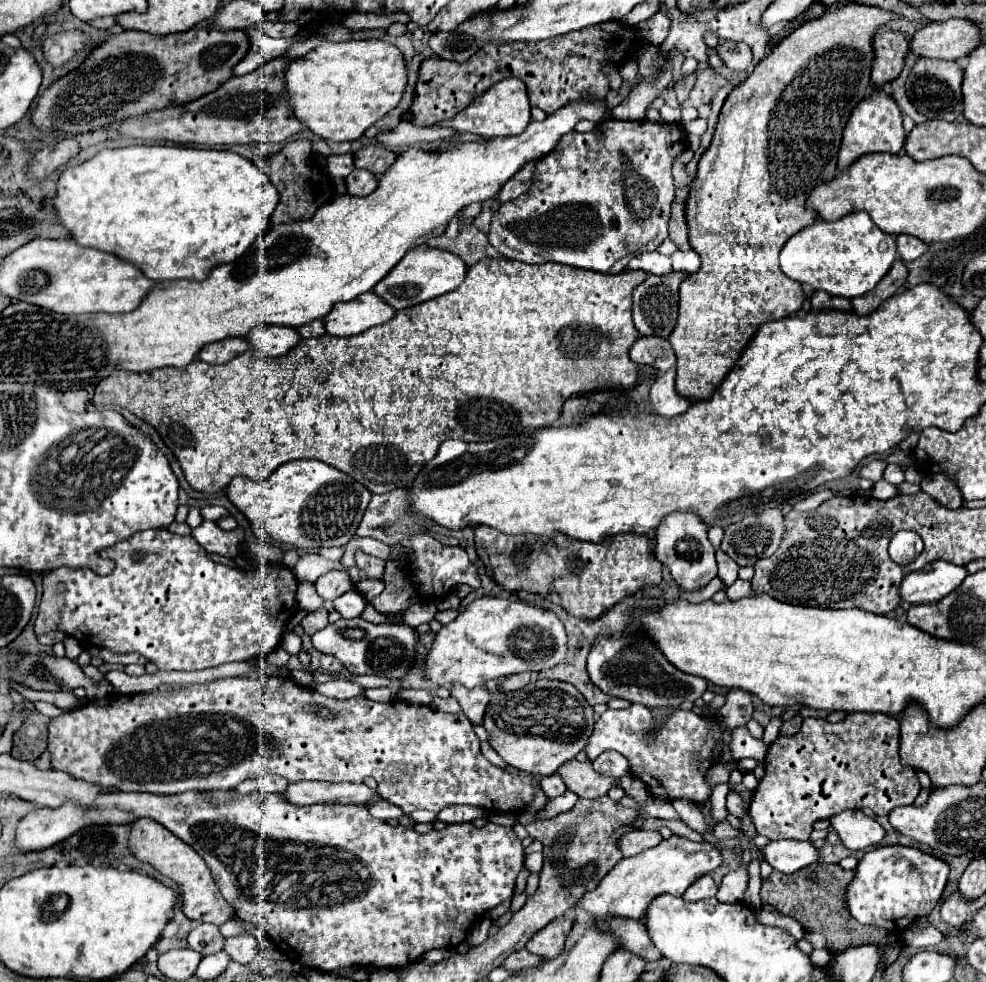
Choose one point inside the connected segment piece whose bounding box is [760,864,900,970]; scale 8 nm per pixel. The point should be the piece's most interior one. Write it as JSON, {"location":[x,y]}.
{"location":[813,896]}

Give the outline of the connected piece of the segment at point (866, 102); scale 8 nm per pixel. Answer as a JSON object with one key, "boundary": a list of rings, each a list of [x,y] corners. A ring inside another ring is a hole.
{"boundary":[[[874,88],[870,96],[862,98],[858,106],[854,106],[854,112],[850,114],[850,120],[842,134],[842,144],[838,152],[838,168],[850,166],[856,158],[868,152],[902,152],[902,144],[906,140],[906,132],[902,126],[902,112],[892,96],[888,96],[882,88]]]}

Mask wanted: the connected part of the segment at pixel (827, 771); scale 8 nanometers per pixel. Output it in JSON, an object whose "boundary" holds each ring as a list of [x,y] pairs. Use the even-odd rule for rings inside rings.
{"boundary":[[[850,712],[838,724],[806,718],[798,734],[780,734],[768,746],[766,774],[750,804],[758,834],[770,840],[808,840],[816,820],[832,818],[846,808],[870,808],[876,816],[886,816],[896,806],[914,804],[922,786],[914,770],[900,762],[898,740],[898,718],[872,712]]]}

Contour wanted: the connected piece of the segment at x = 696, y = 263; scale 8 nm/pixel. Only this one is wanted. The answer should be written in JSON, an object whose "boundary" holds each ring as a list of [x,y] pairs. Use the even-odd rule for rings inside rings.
{"boundary":[[[676,250],[672,254],[672,268],[692,274],[692,272],[696,272],[700,268],[700,256],[694,250],[688,250],[688,252]]]}

